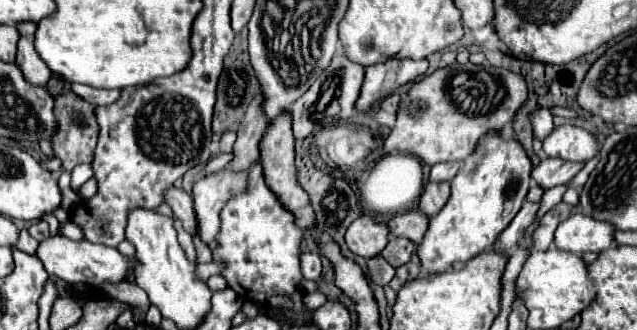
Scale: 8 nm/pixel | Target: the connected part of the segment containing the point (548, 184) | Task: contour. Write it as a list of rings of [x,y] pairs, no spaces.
[[[544,158],[544,160],[532,170],[532,178],[538,182],[540,188],[548,190],[548,188],[552,188],[552,186],[570,182],[582,168],[584,168],[584,162]]]

